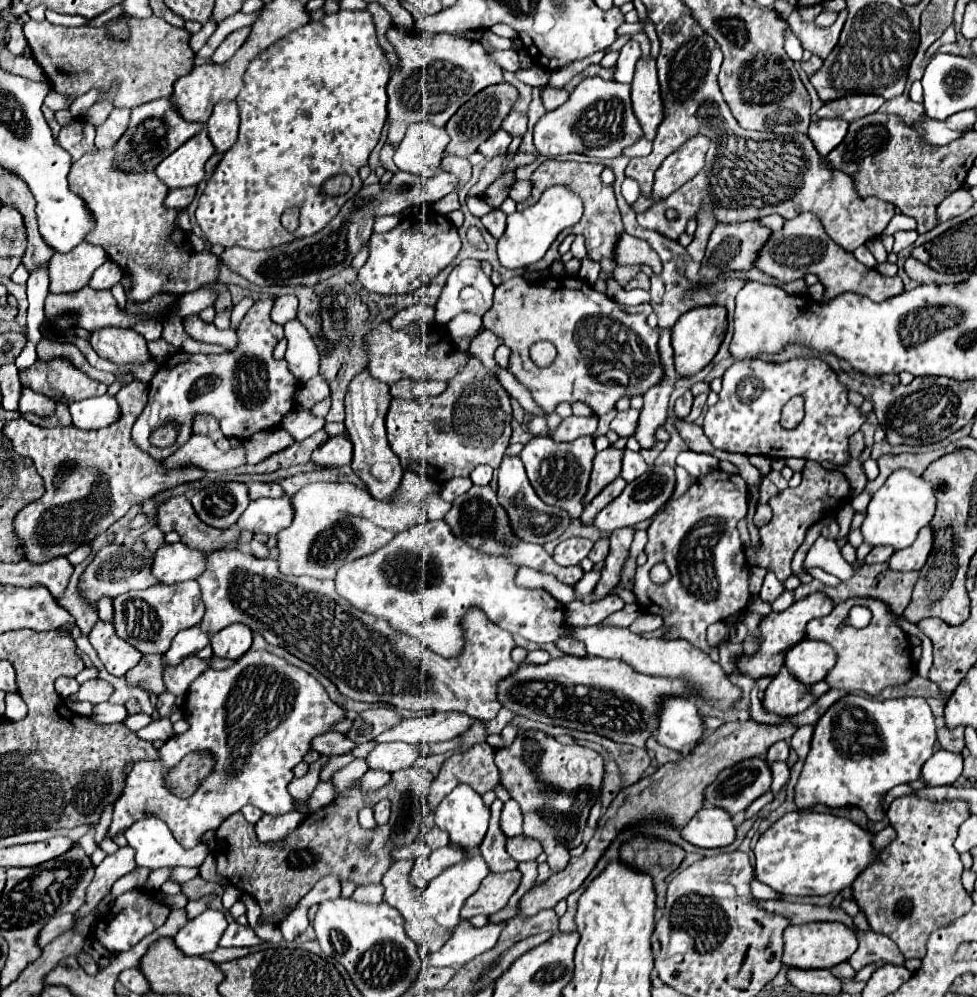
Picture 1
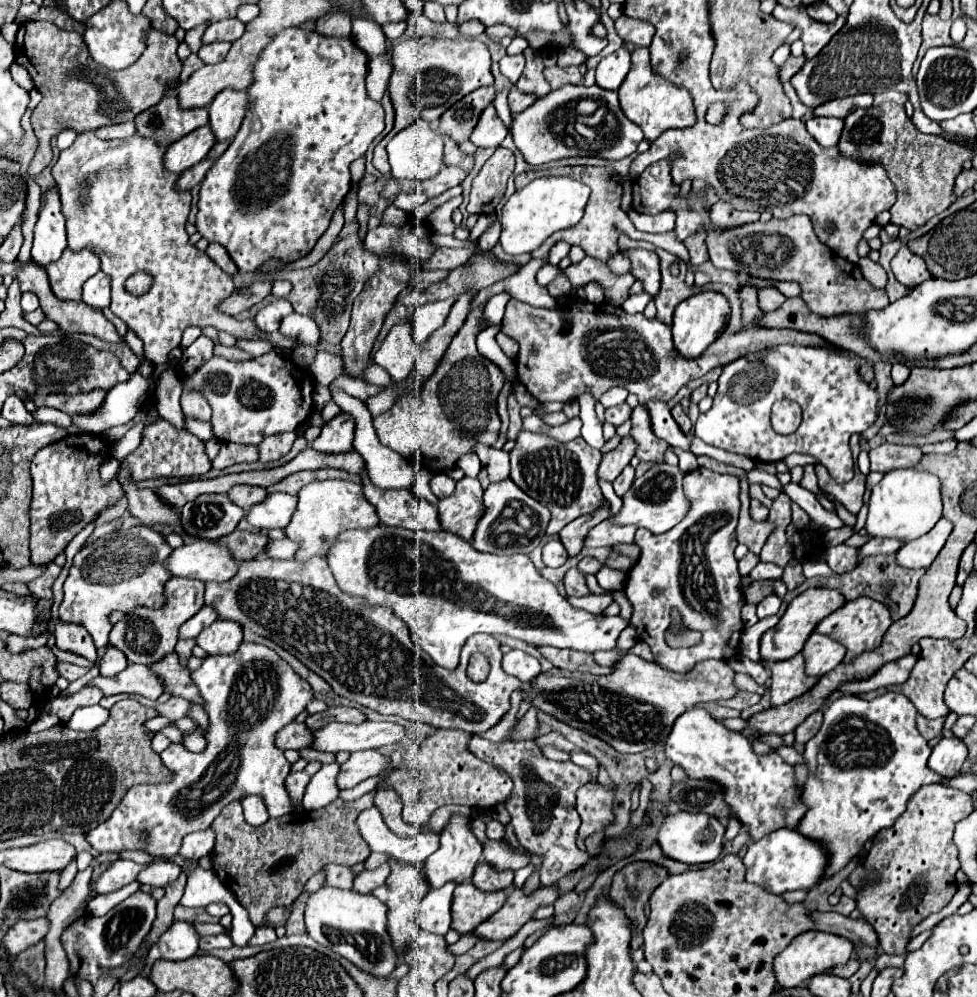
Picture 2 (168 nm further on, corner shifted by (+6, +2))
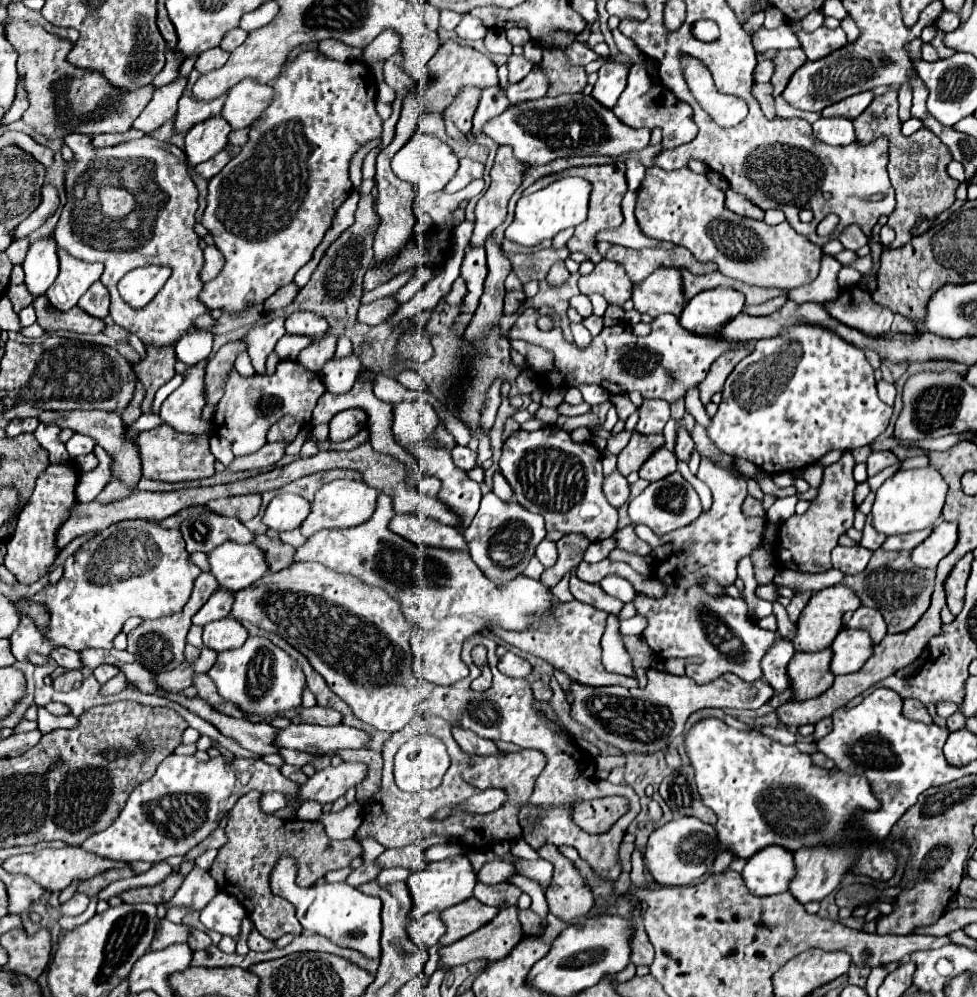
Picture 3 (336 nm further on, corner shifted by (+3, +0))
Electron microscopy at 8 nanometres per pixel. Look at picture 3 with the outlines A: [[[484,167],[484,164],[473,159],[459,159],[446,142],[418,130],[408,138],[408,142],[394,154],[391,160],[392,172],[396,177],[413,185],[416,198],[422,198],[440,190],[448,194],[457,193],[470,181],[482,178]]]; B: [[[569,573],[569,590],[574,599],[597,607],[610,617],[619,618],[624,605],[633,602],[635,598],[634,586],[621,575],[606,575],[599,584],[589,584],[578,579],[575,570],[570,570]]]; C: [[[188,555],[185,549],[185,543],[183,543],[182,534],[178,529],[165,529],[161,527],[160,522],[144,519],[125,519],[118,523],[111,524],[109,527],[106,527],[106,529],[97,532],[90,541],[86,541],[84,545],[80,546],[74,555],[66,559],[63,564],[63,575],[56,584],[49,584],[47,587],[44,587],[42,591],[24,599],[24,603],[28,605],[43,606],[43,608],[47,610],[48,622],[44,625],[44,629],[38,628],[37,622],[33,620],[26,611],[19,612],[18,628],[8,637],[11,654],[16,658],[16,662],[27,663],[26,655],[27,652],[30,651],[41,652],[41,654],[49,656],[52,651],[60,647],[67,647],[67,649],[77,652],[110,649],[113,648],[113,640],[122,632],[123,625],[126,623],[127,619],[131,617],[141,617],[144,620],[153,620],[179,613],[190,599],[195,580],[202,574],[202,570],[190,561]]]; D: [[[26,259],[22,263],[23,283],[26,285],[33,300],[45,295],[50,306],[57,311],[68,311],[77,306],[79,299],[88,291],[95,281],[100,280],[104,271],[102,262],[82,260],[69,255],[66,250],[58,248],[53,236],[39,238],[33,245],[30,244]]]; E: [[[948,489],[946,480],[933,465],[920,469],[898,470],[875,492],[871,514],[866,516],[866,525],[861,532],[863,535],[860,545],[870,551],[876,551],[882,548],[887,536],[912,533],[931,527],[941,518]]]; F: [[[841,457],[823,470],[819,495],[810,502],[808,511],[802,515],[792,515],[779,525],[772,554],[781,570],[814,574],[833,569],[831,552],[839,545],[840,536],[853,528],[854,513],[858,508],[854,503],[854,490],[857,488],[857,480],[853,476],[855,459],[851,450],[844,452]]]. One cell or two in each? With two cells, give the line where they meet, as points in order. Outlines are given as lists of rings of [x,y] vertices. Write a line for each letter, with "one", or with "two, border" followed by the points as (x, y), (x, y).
A: two, border (459, 159), (458, 167), (443, 186), (443, 189)
B: two, border (599, 584), (606, 593), (617, 597), (624, 604)
C: one
D: two, border (58, 248), (56, 250), (58, 271), (51, 284), (45, 290), (45, 294)
E: two, border (872, 514), (872, 525), (886, 536)
F: one

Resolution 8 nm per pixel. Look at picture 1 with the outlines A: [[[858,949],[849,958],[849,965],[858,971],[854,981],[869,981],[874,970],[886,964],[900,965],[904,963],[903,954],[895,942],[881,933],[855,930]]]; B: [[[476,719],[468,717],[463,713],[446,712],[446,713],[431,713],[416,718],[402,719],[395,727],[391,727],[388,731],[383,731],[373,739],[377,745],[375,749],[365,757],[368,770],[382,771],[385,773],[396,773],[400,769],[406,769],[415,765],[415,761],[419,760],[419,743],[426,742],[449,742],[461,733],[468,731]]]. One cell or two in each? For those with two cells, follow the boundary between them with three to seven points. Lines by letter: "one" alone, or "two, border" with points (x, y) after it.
A: two, border (886, 963), (883, 960), (876, 960), (870, 962), (858, 972)
B: two, border (377, 744), (380, 742), (402, 741), (418, 745)

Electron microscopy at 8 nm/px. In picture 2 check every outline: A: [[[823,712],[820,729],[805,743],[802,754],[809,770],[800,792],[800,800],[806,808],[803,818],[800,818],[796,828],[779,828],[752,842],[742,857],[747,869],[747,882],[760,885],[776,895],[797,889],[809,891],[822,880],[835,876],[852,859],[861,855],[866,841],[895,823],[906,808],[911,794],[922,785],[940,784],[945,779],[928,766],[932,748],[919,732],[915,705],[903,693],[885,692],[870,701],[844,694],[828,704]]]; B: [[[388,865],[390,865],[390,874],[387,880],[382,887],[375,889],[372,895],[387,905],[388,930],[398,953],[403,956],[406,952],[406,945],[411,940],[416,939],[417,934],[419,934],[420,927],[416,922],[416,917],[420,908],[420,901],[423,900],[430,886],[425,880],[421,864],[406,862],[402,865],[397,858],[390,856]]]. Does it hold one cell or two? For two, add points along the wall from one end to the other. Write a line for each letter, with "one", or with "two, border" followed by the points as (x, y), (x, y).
A: two, border (795, 828), (805, 835), (819, 839), (829, 851), (829, 867), (825, 873), (825, 878)
B: one

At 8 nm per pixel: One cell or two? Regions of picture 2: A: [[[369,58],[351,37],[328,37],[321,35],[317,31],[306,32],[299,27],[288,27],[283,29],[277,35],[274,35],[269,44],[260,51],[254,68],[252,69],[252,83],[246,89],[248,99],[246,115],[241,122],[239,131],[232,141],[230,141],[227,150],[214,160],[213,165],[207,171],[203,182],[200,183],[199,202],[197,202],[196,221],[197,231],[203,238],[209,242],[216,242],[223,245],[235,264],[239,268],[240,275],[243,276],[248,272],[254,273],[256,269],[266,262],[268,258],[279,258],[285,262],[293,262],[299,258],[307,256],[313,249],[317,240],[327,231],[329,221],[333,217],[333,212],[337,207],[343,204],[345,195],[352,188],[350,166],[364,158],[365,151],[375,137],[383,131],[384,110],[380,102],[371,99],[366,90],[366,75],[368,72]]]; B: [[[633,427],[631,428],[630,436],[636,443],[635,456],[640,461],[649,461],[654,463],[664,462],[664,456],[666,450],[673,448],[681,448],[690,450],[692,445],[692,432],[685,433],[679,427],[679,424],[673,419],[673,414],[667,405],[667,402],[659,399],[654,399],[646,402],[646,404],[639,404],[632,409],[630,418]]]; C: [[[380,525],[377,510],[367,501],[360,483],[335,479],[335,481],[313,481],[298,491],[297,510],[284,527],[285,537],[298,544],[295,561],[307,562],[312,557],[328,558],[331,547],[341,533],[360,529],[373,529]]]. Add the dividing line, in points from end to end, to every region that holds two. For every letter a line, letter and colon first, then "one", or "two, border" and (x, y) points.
A: one
B: two, border (646, 404), (645, 406), (650, 416), (650, 425), (654, 433), (662, 438), (669, 447)
C: one

